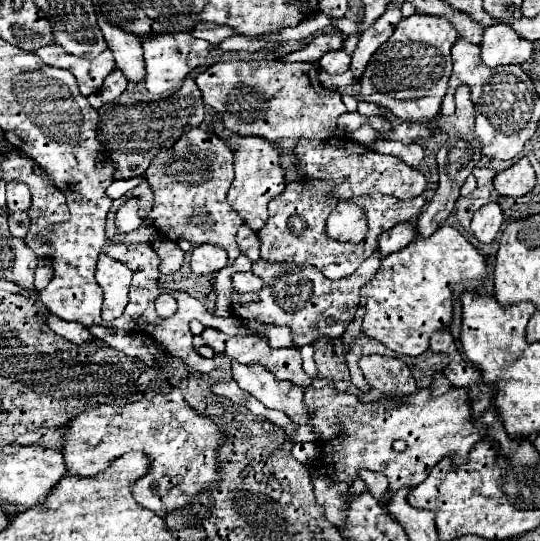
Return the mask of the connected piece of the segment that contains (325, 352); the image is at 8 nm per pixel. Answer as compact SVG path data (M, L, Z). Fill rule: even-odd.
M320 337L316 343L314 343L314 361L318 365L318 375L320 377L328 377L334 381L334 388L339 392L353 393L362 401L364 399L364 393L356 390L355 385L352 384L350 379L350 373L346 369L346 365L342 363L344 361L344 343L342 339L330 339L330 337Z

